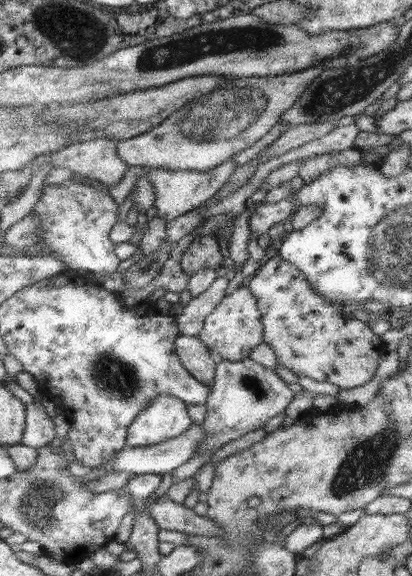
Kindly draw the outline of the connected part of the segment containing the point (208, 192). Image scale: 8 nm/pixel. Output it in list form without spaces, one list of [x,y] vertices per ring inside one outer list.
[[[236,159],[226,160],[226,163],[215,167],[208,172],[199,172],[196,170],[169,170],[164,168],[150,168],[150,166],[132,167],[132,171],[126,175],[126,183],[137,183],[140,177],[146,177],[150,173],[150,179],[156,187],[158,208],[157,216],[166,218],[166,221],[174,220],[186,213],[190,213],[201,208],[204,203],[209,202],[216,193],[224,187],[224,183],[230,181],[230,177],[236,173],[238,163]]]

